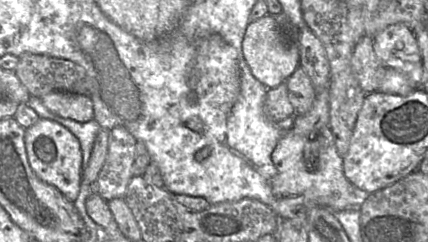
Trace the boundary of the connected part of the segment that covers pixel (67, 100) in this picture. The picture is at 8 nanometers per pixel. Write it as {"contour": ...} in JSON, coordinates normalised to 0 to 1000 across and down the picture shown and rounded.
{"contour":[[[121,380],[96,401],[103,438],[121,467],[180,504],[220,488],[217,430],[206,397],[164,380]]]}

